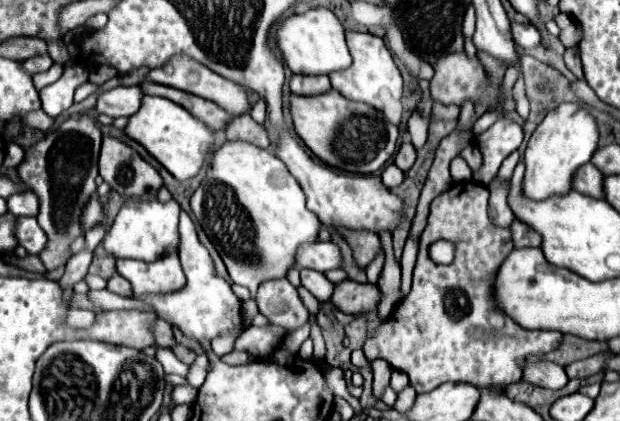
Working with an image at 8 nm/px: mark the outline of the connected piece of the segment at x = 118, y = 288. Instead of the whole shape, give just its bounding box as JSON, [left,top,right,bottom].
[108,273,132,297]

